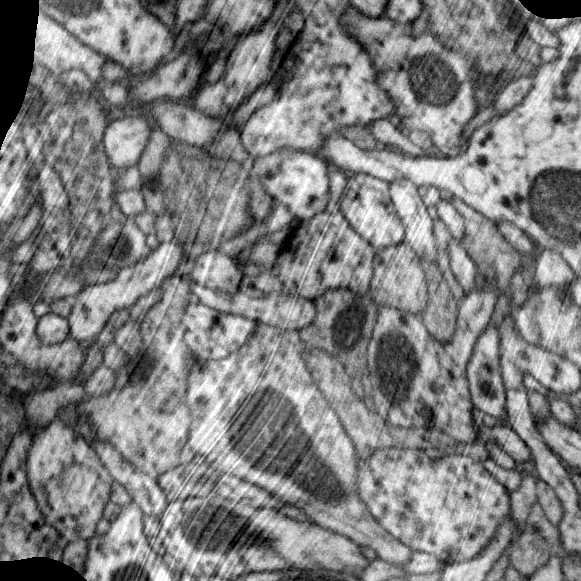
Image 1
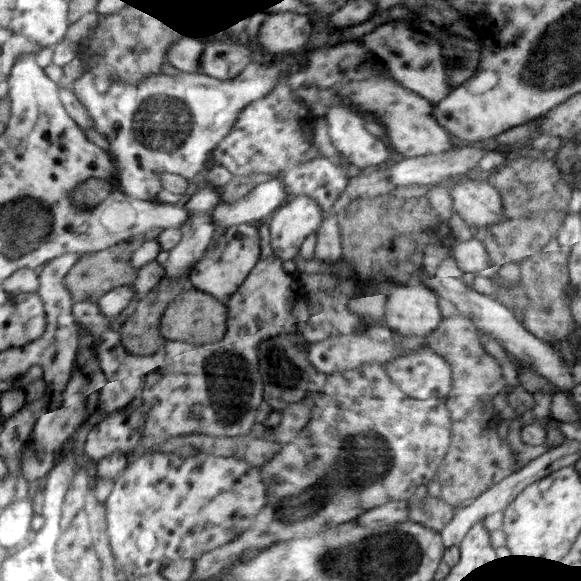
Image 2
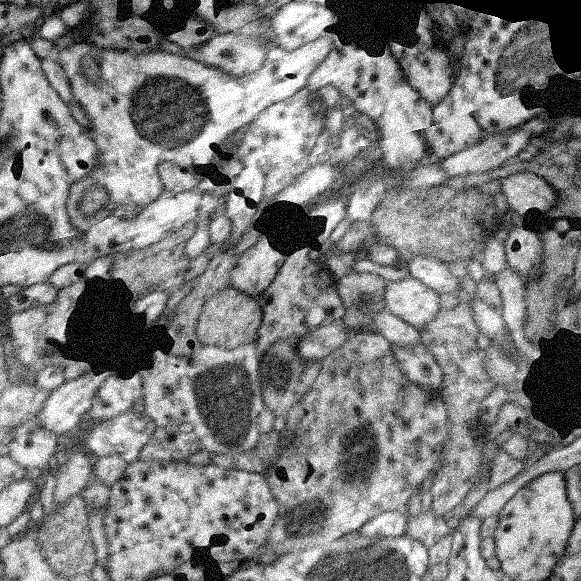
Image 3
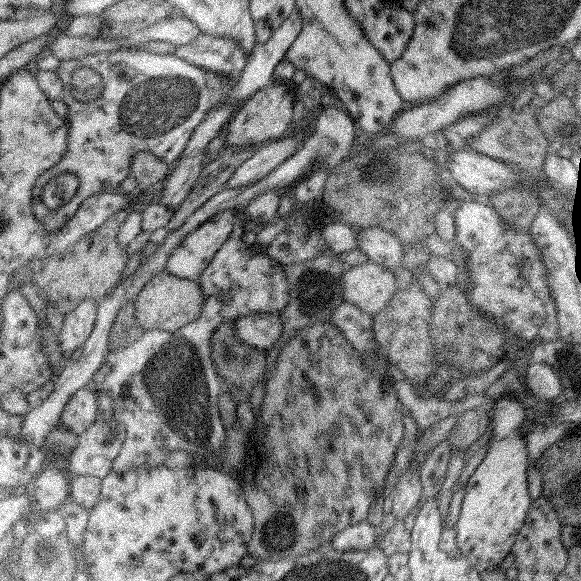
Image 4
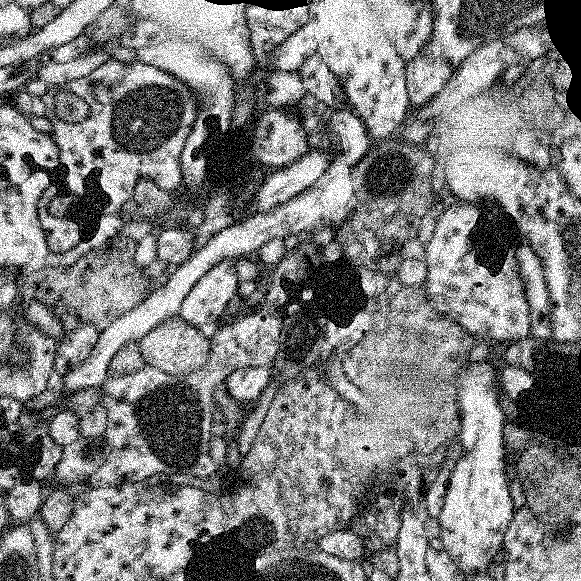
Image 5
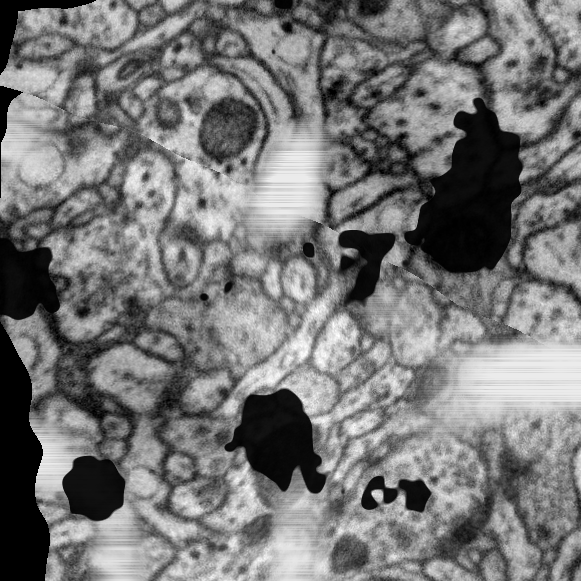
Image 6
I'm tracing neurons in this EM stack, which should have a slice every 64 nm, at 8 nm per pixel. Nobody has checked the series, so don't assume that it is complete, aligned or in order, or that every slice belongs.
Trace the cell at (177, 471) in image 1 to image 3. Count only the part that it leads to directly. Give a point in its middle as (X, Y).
(429, 530)

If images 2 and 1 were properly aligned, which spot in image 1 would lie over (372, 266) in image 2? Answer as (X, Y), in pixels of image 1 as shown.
(206, 228)

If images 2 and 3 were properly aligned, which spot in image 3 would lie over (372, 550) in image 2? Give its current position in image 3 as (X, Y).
(362, 565)

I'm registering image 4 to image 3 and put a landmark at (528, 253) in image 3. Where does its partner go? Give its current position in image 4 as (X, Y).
(476, 222)

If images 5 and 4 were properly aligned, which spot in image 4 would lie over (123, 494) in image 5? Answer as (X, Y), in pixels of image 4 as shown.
(150, 479)

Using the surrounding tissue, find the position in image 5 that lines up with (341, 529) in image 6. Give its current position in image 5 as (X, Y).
(249, 506)

